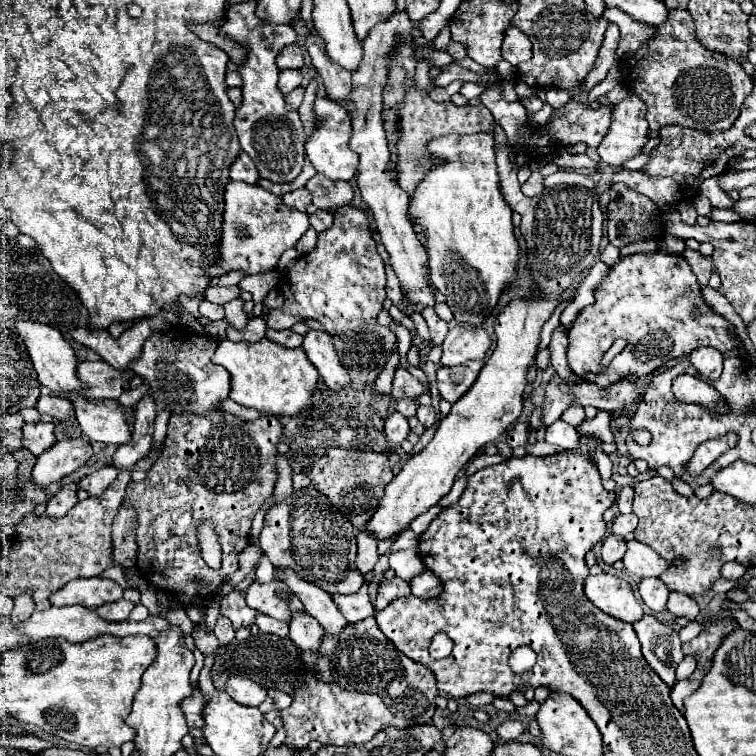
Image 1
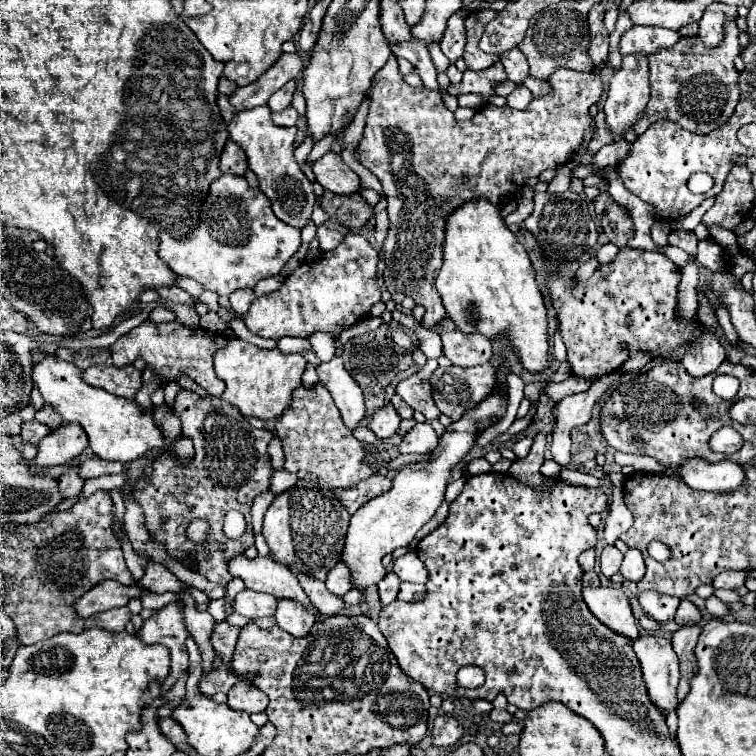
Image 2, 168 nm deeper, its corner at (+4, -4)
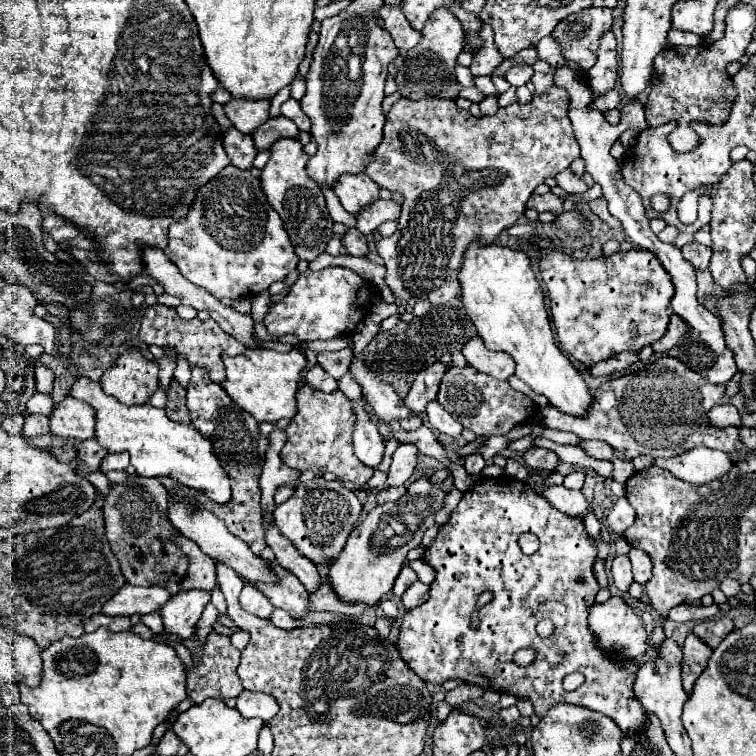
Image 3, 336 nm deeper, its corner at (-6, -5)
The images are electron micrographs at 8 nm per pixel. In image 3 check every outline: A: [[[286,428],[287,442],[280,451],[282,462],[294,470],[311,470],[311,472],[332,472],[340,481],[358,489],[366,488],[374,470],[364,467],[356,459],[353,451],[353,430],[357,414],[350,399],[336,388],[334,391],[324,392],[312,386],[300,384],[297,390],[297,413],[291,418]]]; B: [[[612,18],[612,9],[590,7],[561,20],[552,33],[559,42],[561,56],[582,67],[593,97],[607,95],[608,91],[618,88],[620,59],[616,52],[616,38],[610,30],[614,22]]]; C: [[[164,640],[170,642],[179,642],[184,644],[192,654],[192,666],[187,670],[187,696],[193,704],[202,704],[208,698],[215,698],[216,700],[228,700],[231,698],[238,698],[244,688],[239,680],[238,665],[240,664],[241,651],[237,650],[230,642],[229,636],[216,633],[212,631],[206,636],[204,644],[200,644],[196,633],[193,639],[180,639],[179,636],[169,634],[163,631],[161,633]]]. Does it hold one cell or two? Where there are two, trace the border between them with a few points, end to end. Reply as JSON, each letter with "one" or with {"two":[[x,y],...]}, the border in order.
{"A":"one","B":{"two":[[610,30],[599,40],[595,63],[584,72]]},"C":"one"}

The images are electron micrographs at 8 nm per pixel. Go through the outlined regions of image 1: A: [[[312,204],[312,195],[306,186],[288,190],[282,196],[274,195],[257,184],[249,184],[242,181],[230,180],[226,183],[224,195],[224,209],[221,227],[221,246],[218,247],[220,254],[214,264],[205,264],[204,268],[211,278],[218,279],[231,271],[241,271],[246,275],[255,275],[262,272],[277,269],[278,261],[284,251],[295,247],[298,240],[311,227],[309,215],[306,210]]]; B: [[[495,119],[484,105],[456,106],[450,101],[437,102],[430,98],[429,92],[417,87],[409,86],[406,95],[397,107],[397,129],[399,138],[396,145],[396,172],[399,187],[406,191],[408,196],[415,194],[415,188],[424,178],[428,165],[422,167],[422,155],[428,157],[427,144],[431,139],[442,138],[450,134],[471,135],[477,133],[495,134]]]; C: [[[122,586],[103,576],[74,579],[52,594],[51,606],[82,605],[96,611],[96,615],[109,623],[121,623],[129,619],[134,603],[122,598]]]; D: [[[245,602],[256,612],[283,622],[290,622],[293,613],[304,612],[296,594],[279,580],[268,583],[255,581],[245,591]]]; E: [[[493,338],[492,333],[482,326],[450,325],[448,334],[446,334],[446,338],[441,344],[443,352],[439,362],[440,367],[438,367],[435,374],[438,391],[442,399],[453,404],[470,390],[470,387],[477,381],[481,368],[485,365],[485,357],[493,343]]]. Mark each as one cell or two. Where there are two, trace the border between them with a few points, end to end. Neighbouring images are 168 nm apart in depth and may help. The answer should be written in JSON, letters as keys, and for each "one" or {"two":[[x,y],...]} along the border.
{"A":{"two":[[281,196],[280,200],[283,204],[292,209],[305,212]]},"B":"one","C":{"two":[[123,598],[106,602],[94,609]]},"D":"one","E":{"two":[[484,360],[472,359],[454,365],[440,364]]}}

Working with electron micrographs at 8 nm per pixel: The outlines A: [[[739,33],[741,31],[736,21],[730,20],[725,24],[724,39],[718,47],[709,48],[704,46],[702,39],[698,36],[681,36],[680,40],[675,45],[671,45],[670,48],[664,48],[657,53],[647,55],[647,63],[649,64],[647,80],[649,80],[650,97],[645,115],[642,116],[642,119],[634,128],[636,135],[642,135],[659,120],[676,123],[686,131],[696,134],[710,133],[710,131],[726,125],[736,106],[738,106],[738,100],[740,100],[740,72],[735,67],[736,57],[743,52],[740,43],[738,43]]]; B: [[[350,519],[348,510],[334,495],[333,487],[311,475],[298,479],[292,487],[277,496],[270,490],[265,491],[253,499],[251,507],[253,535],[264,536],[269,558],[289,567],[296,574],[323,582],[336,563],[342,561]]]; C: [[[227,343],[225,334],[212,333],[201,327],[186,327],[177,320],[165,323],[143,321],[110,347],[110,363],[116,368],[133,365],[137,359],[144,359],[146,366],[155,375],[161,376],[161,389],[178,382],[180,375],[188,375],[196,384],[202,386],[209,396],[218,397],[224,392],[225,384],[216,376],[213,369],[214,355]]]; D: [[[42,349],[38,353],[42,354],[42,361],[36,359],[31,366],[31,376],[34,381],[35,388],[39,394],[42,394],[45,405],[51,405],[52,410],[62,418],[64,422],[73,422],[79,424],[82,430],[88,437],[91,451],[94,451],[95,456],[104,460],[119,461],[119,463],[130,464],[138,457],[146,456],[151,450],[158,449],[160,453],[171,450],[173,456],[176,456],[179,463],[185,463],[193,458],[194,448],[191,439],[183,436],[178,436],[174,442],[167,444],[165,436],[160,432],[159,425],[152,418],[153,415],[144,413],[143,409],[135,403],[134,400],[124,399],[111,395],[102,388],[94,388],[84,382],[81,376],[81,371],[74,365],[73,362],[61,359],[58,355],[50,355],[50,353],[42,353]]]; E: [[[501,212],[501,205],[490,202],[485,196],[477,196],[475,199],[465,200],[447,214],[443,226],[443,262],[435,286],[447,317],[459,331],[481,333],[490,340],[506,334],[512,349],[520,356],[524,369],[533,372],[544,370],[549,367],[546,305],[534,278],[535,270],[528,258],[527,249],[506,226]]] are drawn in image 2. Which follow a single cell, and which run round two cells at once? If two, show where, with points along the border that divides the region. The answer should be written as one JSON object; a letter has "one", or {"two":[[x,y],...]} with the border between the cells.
{"A":"one","B":{"two":[[275,496],[263,514],[261,533]]},"C":"one","D":"one","E":"one"}

